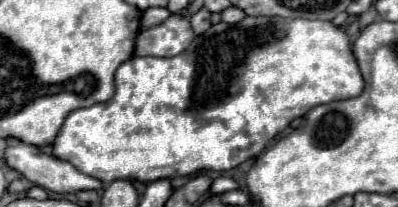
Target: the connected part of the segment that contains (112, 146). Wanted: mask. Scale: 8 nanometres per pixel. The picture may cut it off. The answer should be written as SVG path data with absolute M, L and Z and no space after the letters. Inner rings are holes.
M247 16L245 20L241 20L239 24L225 24L219 22L215 26L211 26L205 34L197 36L193 40L193 44L189 46L189 54L187 50L181 52L179 56L173 58L153 58L153 56L133 56L127 62L123 62L117 72L115 72L115 94L109 102L99 102L93 104L89 108L79 108L73 110L55 142L53 142L53 156L71 162L77 170L81 170L87 176L93 176L97 180L101 180L103 184L115 182L115 180L141 180L141 182L153 182L153 180L161 180L161 178L175 178L175 176L187 176L187 174L195 174L199 170L215 170L215 172L225 172L231 170L235 166L239 166L241 162L255 158L263 152L263 148L267 146L269 140L273 140L273 136L277 136L279 132L283 132L291 120L305 116L313 106L319 104L327 104L333 100L345 100L345 98L355 98L363 92L363 76L359 72L357 60L353 56L349 38L345 34L343 28L333 26L327 20L303 20L303 18L273 18L273 16Z

